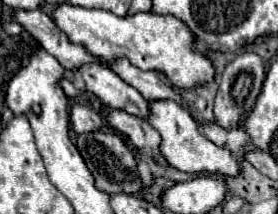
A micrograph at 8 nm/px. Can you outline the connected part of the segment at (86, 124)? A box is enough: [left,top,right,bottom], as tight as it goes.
[69,103,103,133]

